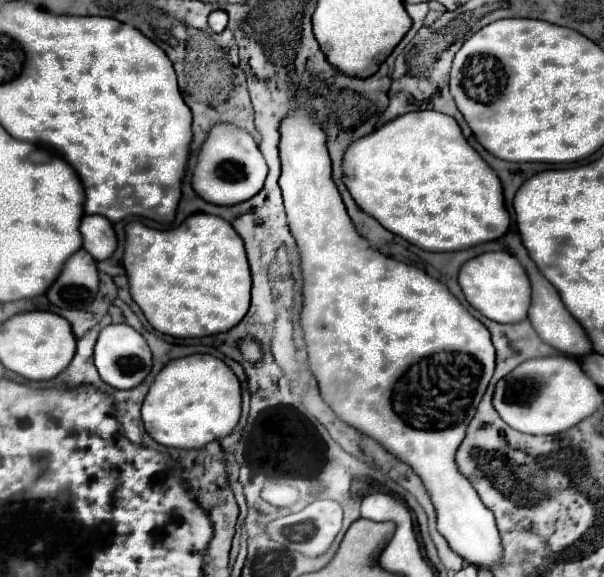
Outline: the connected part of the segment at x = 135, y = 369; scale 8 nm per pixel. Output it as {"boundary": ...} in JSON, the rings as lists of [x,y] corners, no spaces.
{"boundary":[[[107,325],[97,339],[93,359],[95,359],[101,379],[115,389],[133,389],[133,387],[141,385],[153,365],[151,349],[149,349],[147,341],[143,339],[143,335],[139,335],[129,325]]]}

